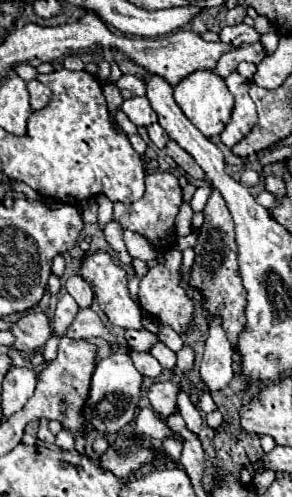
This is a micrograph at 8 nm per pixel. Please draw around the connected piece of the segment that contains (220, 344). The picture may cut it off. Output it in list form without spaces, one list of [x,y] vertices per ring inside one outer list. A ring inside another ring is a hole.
[[[213,318],[209,326],[209,338],[205,342],[203,358],[199,362],[199,376],[207,392],[227,388],[233,378],[233,348],[219,326],[219,318]]]

